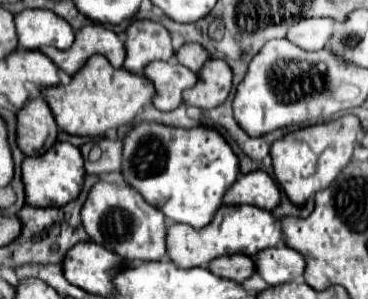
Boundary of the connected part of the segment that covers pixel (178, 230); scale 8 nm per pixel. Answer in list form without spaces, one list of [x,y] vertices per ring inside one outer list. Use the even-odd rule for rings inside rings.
[[[222,204],[216,210],[216,218],[204,230],[196,230],[188,224],[170,224],[168,226],[168,258],[180,268],[206,266],[210,260],[224,254],[246,254],[256,256],[256,252],[264,248],[272,248],[280,244],[282,230],[278,228],[278,220],[268,210],[256,210],[256,206],[228,206]]]

